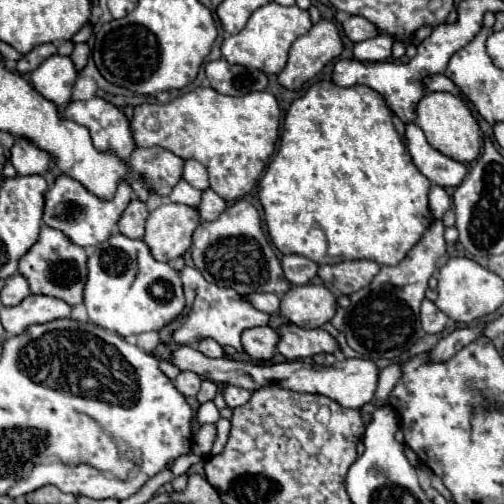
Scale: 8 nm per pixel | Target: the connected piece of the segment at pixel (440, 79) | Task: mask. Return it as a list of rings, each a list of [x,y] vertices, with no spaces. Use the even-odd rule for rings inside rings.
[[[434,74],[434,76],[428,76],[422,80],[424,82],[424,88],[428,92],[434,92],[434,90],[446,90],[446,92],[452,92],[456,96],[462,96],[460,90],[454,86],[454,82],[450,82],[446,76],[440,76],[440,74]]]

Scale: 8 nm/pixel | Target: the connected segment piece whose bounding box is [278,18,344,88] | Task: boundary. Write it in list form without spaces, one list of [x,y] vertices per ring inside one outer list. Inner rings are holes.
[[[322,18],[318,24],[314,24],[308,34],[300,36],[292,48],[290,48],[290,58],[288,58],[288,64],[286,68],[280,72],[280,84],[284,84],[286,88],[300,88],[306,80],[314,78],[328,62],[332,62],[334,58],[338,58],[342,54],[342,36],[340,36],[340,30],[336,26],[334,20],[326,20]]]

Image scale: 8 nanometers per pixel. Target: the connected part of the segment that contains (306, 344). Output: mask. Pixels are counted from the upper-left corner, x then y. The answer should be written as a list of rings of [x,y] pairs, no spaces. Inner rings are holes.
[[[292,322],[282,324],[280,330],[280,340],[278,340],[278,352],[286,356],[288,360],[302,360],[310,358],[318,352],[336,352],[338,344],[336,340],[322,328],[300,328]]]

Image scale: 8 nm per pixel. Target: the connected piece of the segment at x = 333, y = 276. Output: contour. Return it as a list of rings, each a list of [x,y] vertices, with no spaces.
[[[348,260],[340,264],[322,264],[318,266],[318,278],[330,288],[336,296],[350,296],[352,292],[368,286],[368,282],[378,274],[380,266],[370,260]]]

